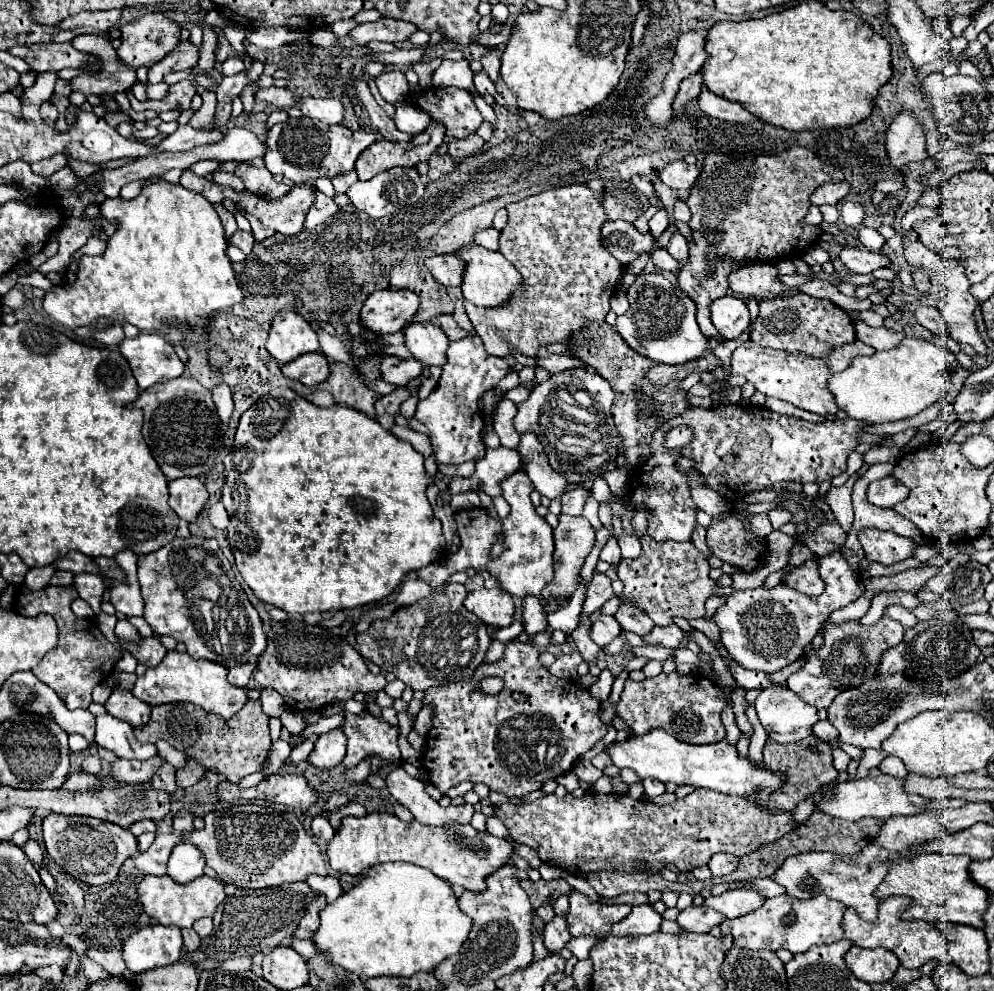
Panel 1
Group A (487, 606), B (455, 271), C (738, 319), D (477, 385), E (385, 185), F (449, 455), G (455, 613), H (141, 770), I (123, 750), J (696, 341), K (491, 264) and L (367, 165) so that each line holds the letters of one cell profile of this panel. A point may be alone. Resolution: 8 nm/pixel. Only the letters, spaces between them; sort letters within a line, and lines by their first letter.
A
B
C
D F
E
G
H
I
J
K
L

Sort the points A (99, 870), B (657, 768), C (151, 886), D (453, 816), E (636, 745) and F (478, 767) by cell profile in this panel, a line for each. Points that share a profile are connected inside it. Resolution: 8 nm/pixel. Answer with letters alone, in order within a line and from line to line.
A
B E
C
D
F

